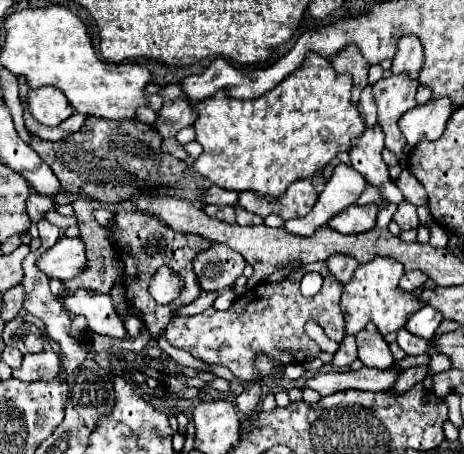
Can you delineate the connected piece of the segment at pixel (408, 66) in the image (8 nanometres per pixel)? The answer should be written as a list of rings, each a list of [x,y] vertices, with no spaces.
[[[408,34],[402,36],[398,42],[398,50],[396,56],[392,60],[392,72],[394,74],[408,74],[412,78],[418,78],[418,72],[422,68],[422,60],[424,60],[424,48],[418,36]]]

